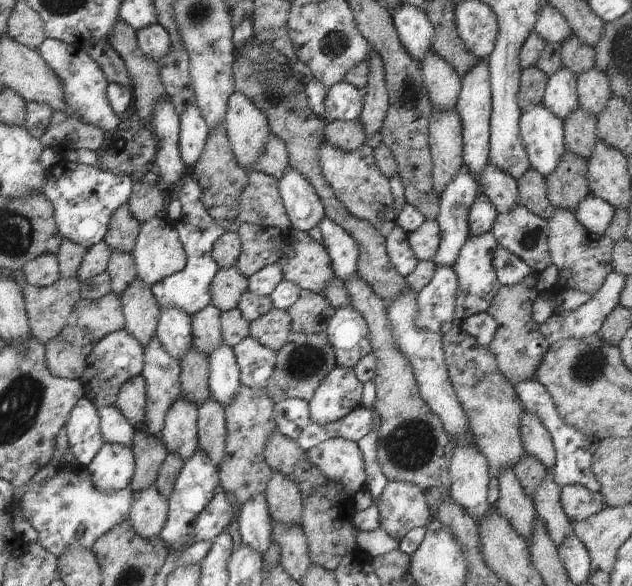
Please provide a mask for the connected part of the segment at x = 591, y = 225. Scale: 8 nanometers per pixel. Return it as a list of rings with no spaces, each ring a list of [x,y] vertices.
[[[589,194],[577,205],[574,215],[591,235],[601,236],[613,220],[614,208],[602,198]]]

